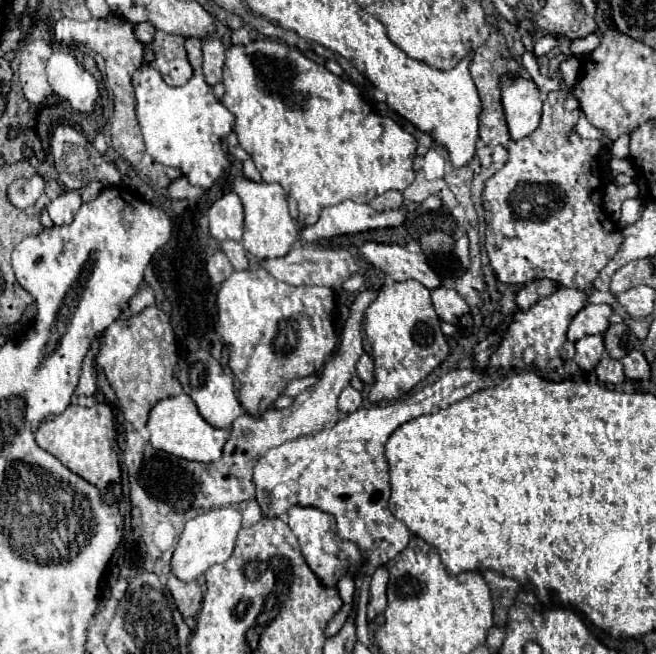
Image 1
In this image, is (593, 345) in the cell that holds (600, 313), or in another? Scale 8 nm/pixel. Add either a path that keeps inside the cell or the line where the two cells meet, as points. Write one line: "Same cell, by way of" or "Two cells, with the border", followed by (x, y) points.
Two cells, with the border (572, 346), (577, 341), (583, 339), (583, 337), (588, 337), (589, 335), (602, 334)

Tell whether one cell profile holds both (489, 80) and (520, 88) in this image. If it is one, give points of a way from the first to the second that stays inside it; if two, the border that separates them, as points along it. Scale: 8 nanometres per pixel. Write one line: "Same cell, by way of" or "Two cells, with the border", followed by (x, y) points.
Two cells, with the border (512, 75), (504, 76), (500, 80), (503, 107), (505, 110), (505, 117), (507, 127), (509, 130), (509, 137), (511, 137), (512, 140)

